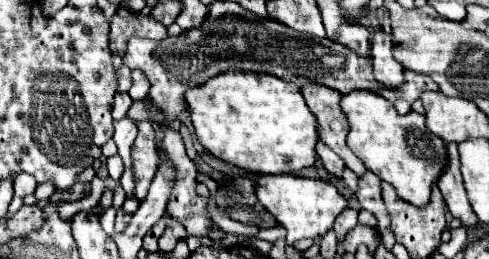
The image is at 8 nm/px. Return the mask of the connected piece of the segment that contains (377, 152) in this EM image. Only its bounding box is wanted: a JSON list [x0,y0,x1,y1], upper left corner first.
[341,90,445,206]

